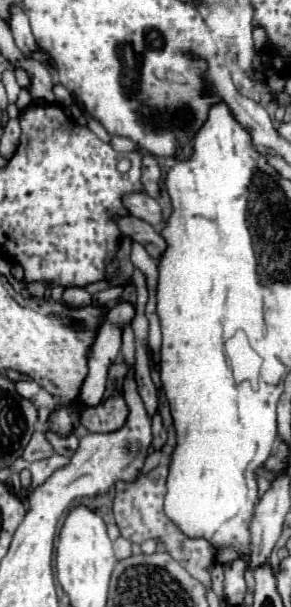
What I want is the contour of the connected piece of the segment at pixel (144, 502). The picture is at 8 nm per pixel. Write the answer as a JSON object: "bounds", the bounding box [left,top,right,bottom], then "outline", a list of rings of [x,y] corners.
{"bounds":[114,465,214,587],"outline":[[[160,465],[152,469],[148,475],[138,477],[134,485],[116,485],[116,499],[114,499],[114,517],[116,525],[120,529],[120,535],[132,543],[144,543],[148,539],[160,539],[162,541],[162,551],[170,553],[180,565],[198,581],[202,581],[206,587],[210,587],[210,575],[206,567],[214,561],[214,547],[208,541],[202,539],[188,539],[176,525],[164,517],[162,511],[162,501],[166,493],[166,475],[168,475],[168,465]]]}

